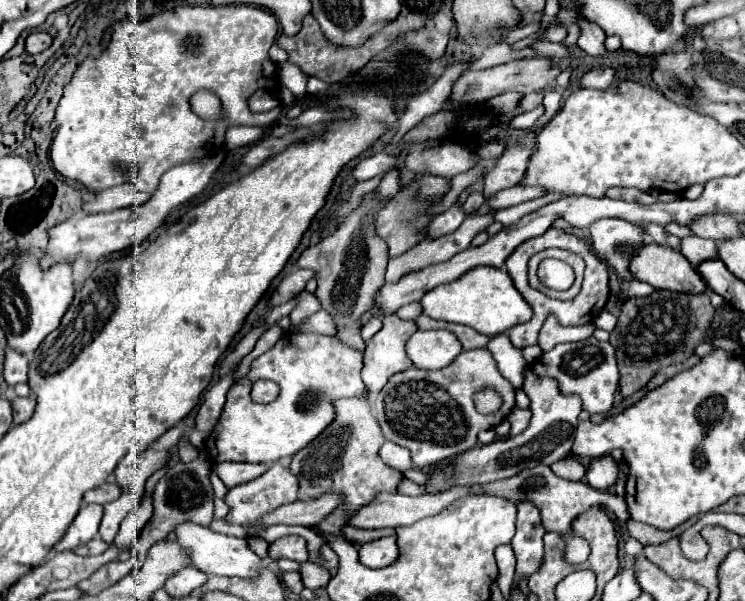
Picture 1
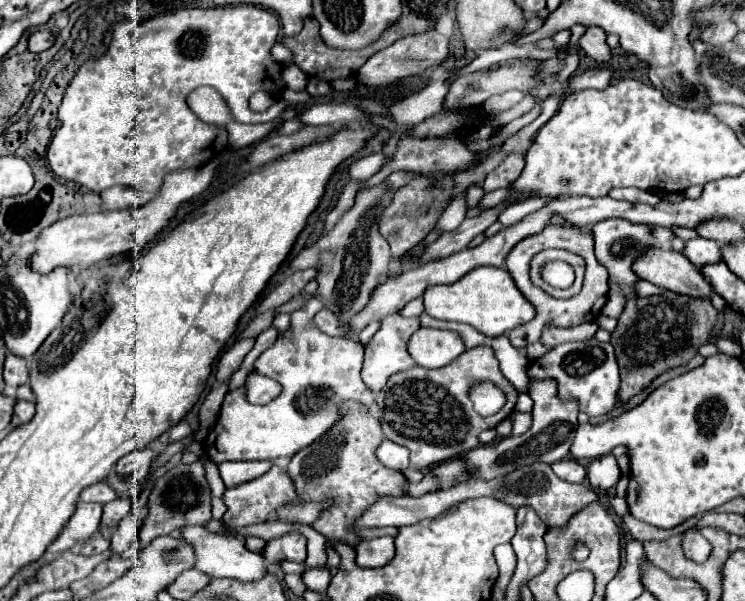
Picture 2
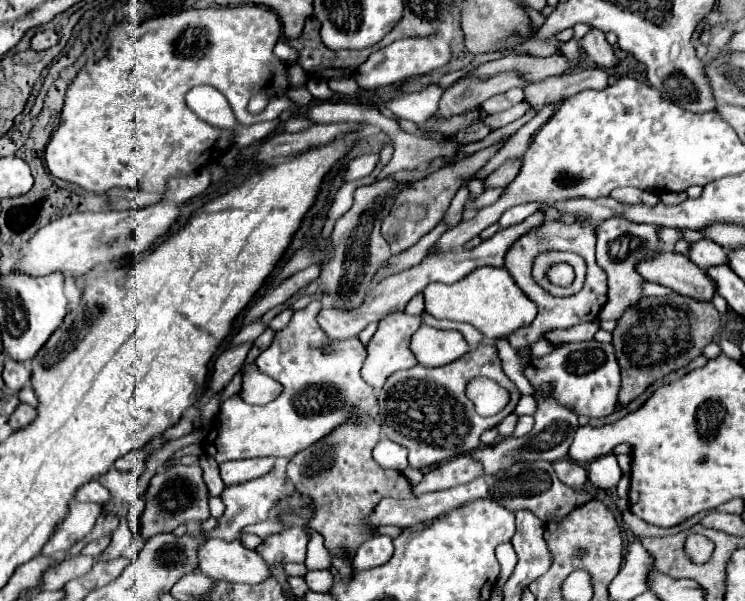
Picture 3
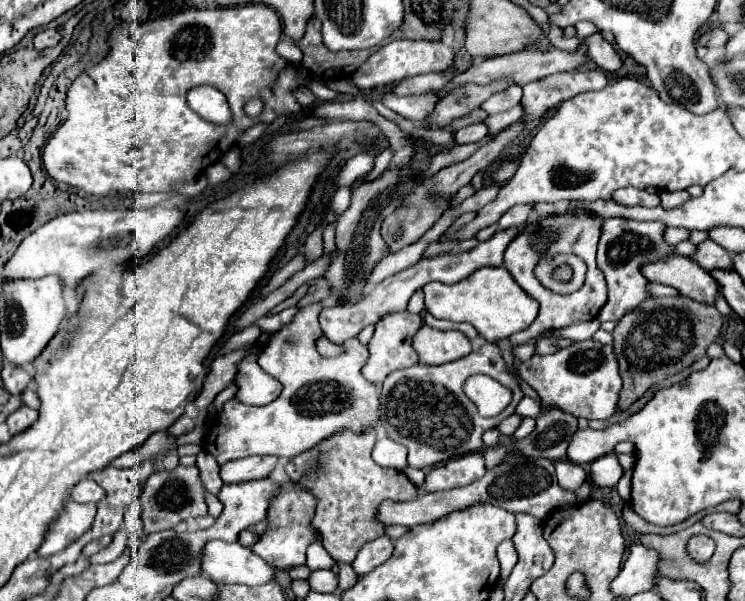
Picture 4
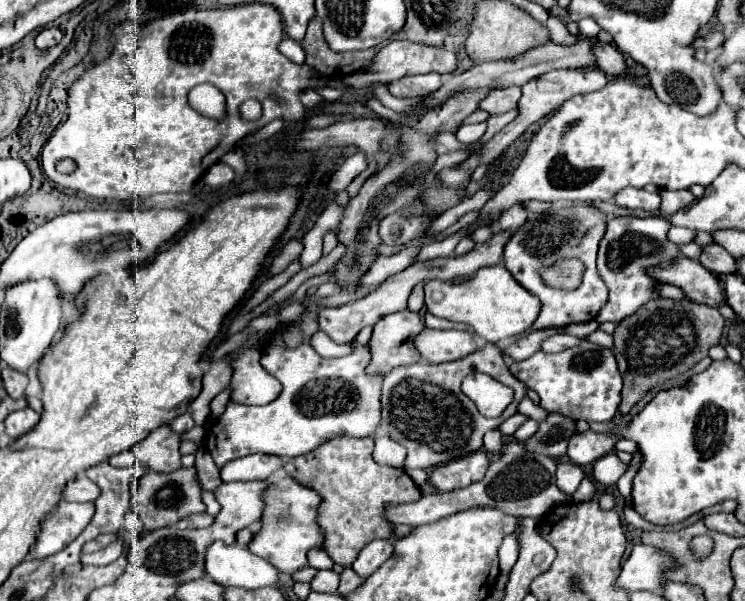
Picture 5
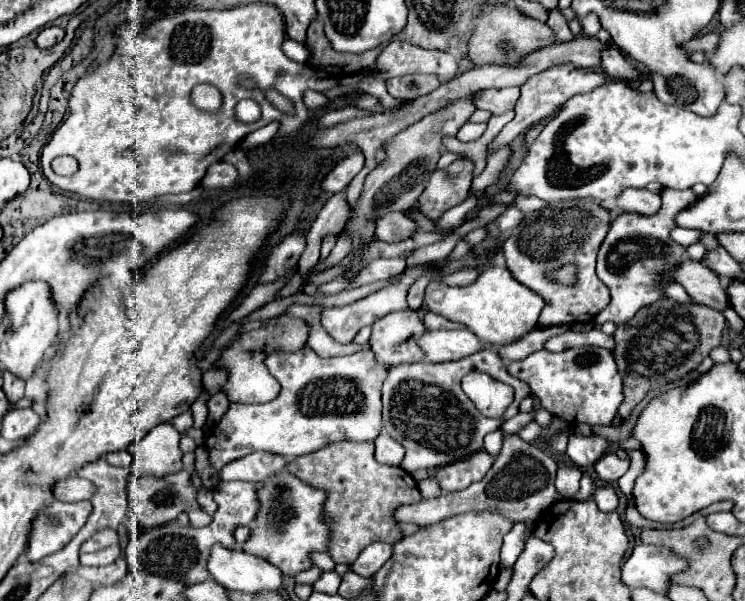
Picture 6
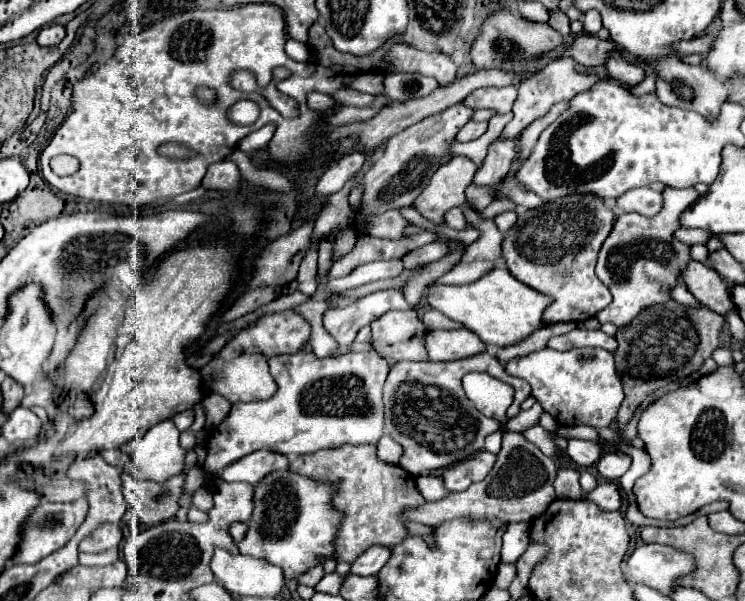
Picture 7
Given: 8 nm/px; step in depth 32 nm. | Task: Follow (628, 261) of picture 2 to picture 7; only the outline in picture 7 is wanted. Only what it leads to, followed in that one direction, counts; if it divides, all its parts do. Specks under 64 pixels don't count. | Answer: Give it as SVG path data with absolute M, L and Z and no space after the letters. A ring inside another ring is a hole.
M694 188L664 190L664 208L654 218L644 218L636 214L622 214L602 244L596 264L596 276L612 292L612 304L604 308L596 318L600 324L612 322L616 326L628 326L642 310L652 308L670 300L672 286L680 284L680 272L686 268L690 258L690 246L676 240L674 232L680 228L680 214L698 200ZM664 278L664 282L662 282Z

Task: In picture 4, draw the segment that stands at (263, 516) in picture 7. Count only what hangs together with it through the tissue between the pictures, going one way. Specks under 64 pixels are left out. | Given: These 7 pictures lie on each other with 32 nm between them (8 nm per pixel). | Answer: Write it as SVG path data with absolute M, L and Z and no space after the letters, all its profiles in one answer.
M290 480L278 482L280 490L272 496L268 506L268 528L264 534L258 536L258 542L250 548L254 554L262 556L268 564L280 570L290 570L294 566L306 564L306 548L318 538L318 532L312 526L314 510L316 510L316 498L312 492L296 486Z

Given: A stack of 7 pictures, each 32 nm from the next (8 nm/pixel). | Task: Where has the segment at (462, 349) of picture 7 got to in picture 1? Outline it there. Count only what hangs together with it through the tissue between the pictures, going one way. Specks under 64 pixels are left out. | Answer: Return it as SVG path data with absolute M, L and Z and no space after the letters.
M418 330L408 340L406 352L416 368L440 370L462 352L462 344L448 330Z

